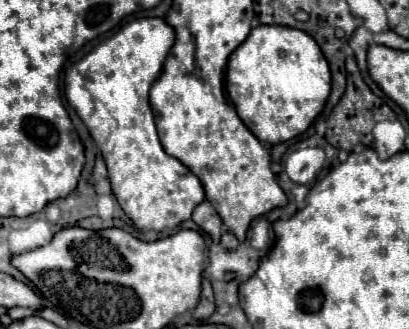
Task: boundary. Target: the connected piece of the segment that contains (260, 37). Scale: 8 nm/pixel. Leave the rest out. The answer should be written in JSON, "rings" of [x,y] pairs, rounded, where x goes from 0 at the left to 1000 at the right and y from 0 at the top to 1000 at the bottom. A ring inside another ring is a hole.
{"rings":[[[638,73],[560,170],[550,261],[594,377],[643,438],[687,438],[741,407],[785,347],[809,280],[809,219],[785,146],[751,97]]]}

